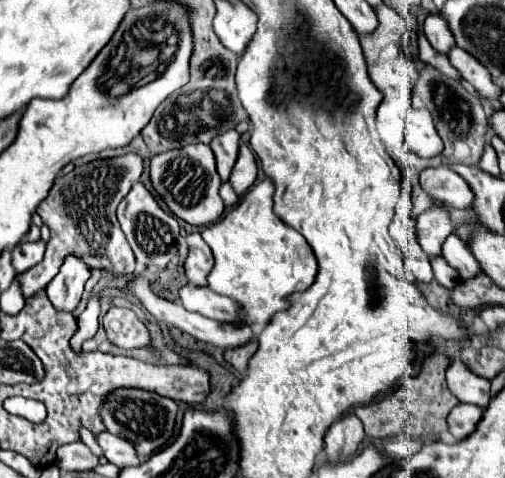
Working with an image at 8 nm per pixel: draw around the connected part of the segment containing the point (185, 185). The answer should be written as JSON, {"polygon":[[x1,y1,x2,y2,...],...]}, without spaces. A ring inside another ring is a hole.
{"polygon":[[188,144,180,150,164,152,150,160,150,180,154,190,164,198,172,214,192,226,210,226,220,220,226,206,220,198,220,176,216,172,214,154,206,144]]}

